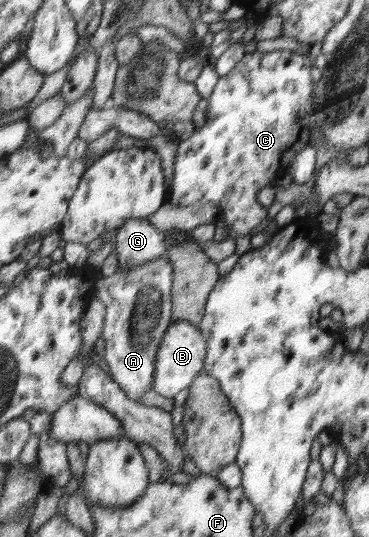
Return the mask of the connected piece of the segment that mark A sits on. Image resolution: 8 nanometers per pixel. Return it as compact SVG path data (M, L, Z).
M160 258L141 266L122 268L108 277L100 276L97 281L97 298L106 306L103 360L109 366L111 379L135 403L153 388L156 355L171 324L171 282L175 282L175 268Z

